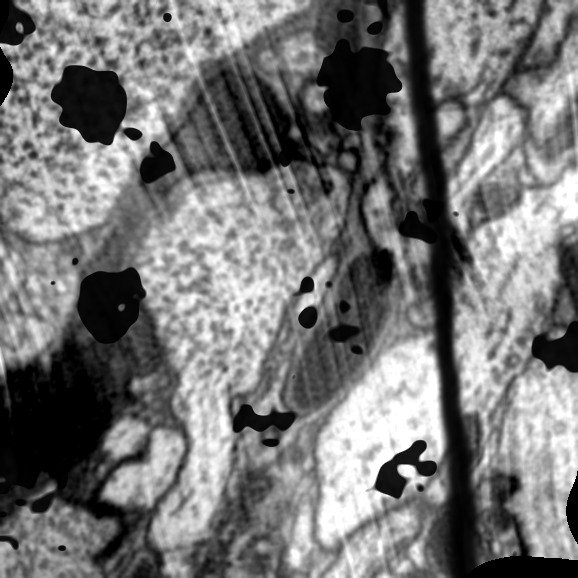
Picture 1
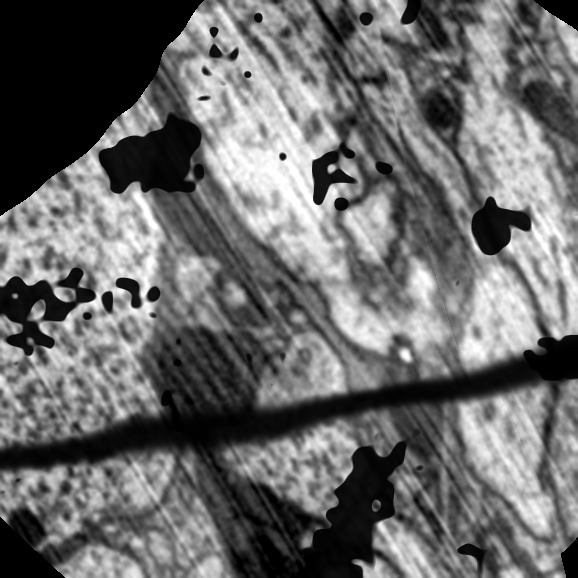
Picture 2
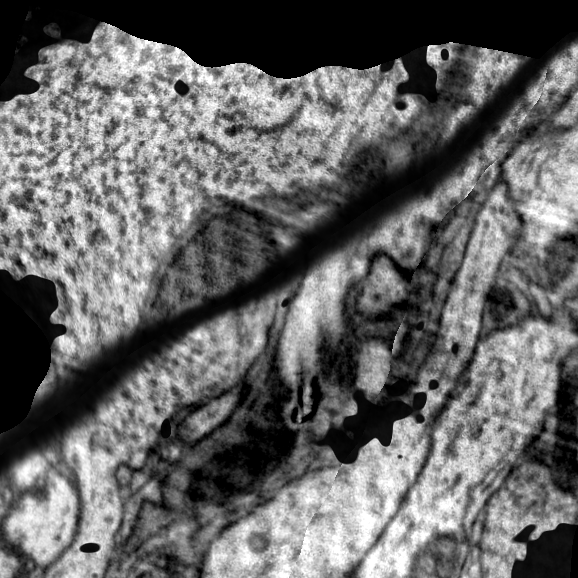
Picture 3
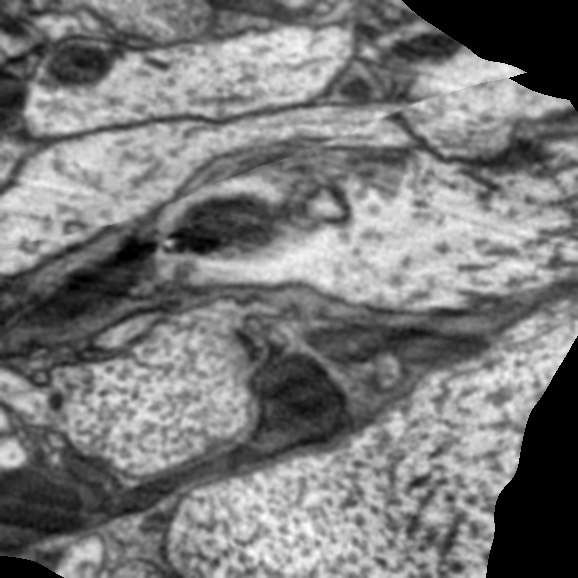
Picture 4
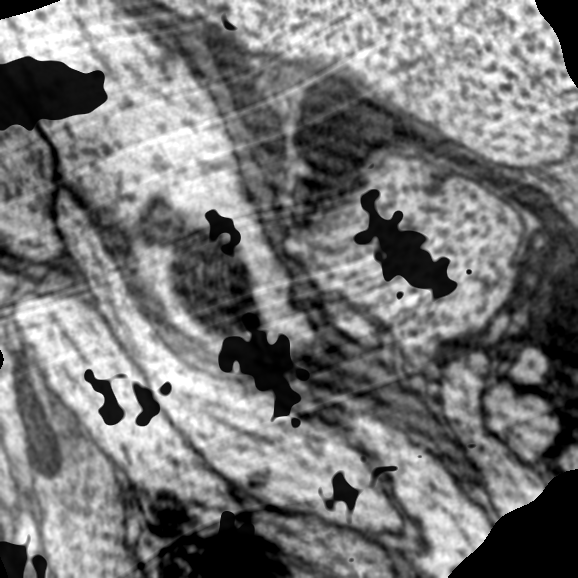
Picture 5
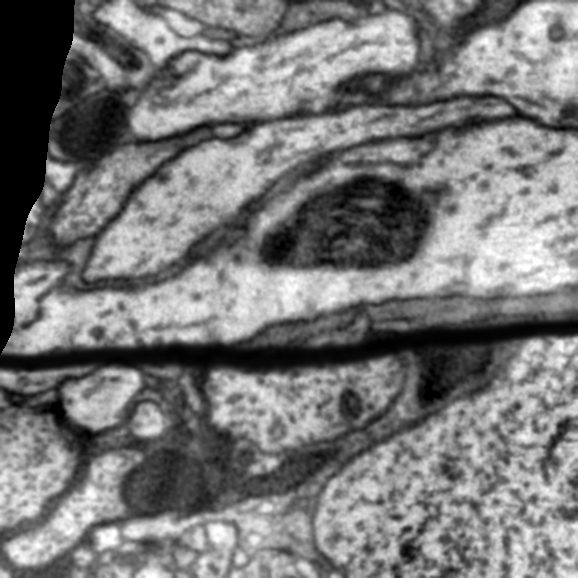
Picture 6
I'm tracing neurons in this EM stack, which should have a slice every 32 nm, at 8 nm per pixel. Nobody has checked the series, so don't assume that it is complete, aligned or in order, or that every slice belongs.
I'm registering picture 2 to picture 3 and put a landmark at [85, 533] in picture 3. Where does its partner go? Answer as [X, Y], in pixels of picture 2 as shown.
[410, 570]

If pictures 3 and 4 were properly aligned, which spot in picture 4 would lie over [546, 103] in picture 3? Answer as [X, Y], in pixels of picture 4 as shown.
[523, 156]

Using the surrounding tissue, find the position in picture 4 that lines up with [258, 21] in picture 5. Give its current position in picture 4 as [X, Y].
[451, 391]

